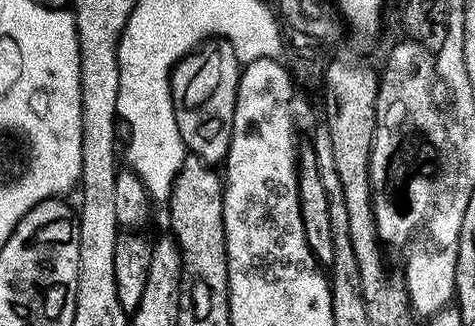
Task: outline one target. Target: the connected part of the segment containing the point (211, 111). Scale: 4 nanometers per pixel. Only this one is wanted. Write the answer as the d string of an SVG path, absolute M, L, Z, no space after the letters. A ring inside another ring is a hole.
M226 46L207 50L187 68L178 85L180 138L193 155L211 166L225 161L230 149L230 136L238 129L238 107L242 89L243 61Z

